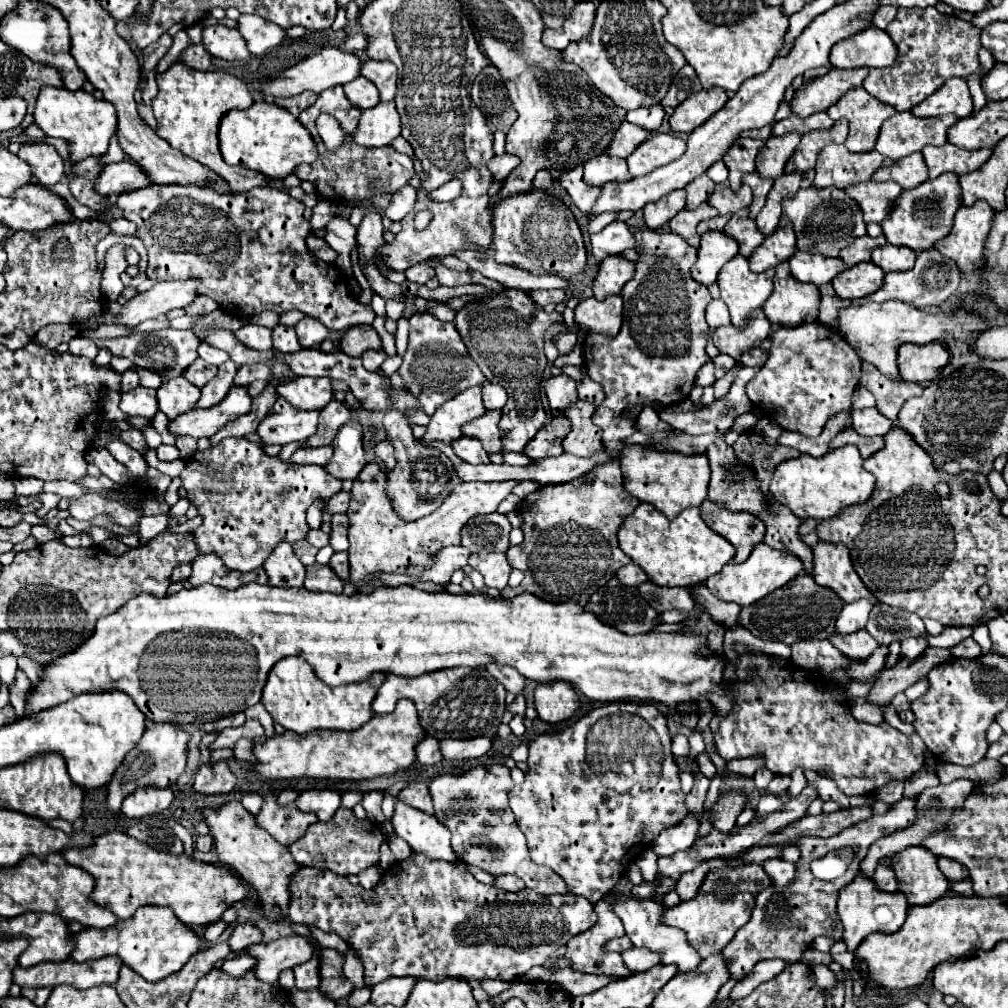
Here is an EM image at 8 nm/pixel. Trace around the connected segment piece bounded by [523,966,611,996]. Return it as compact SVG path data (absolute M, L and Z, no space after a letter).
M537 966L531 968L529 974L523 976L523 980L545 980L545 982L557 982L561 988L565 988L571 996L579 994L591 994L593 990L603 988L611 978L607 976L597 976L597 974L581 974L571 968L563 968L557 972L551 972L549 968Z

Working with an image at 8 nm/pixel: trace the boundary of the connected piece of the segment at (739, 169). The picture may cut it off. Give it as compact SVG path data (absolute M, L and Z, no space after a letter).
M737 138L733 146L727 150L723 156L723 162L729 168L729 184L733 190L741 186L743 174L755 172L755 158L759 148L763 146L761 140L751 140L751 138Z

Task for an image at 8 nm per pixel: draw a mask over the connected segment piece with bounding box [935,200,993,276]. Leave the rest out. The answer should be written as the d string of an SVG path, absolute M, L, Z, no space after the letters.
M977 200L973 206L961 206L955 214L955 224L949 236L935 244L941 256L951 258L961 274L977 274L983 266L983 246L991 230L993 208L985 200Z

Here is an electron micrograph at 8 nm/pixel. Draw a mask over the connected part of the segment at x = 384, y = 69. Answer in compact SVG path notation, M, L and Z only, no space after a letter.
M365 60L361 66L361 74L371 80L381 96L381 102L389 102L395 98L397 92L397 68L389 62Z

